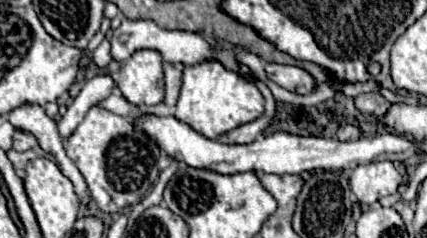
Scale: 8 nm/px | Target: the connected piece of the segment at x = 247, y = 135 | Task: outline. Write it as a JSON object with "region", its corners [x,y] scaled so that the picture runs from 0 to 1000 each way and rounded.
{"region":[[[600,332],[600,357],[609,366],[614,399],[623,408],[623,475],[618,475],[618,492],[609,492],[609,500],[600,500],[600,508],[585,508],[585,517],[576,517],[576,525],[562,525],[562,534],[553,534],[553,542],[543,542],[543,550],[515,567],[515,576],[511,576],[515,601],[534,601],[534,609],[571,609],[571,601],[590,601],[604,567],[614,567],[614,542],[623,542],[623,534],[632,525],[637,492],[646,483],[646,433],[642,433],[642,408],[637,408],[632,374],[628,374],[614,340]]]}

